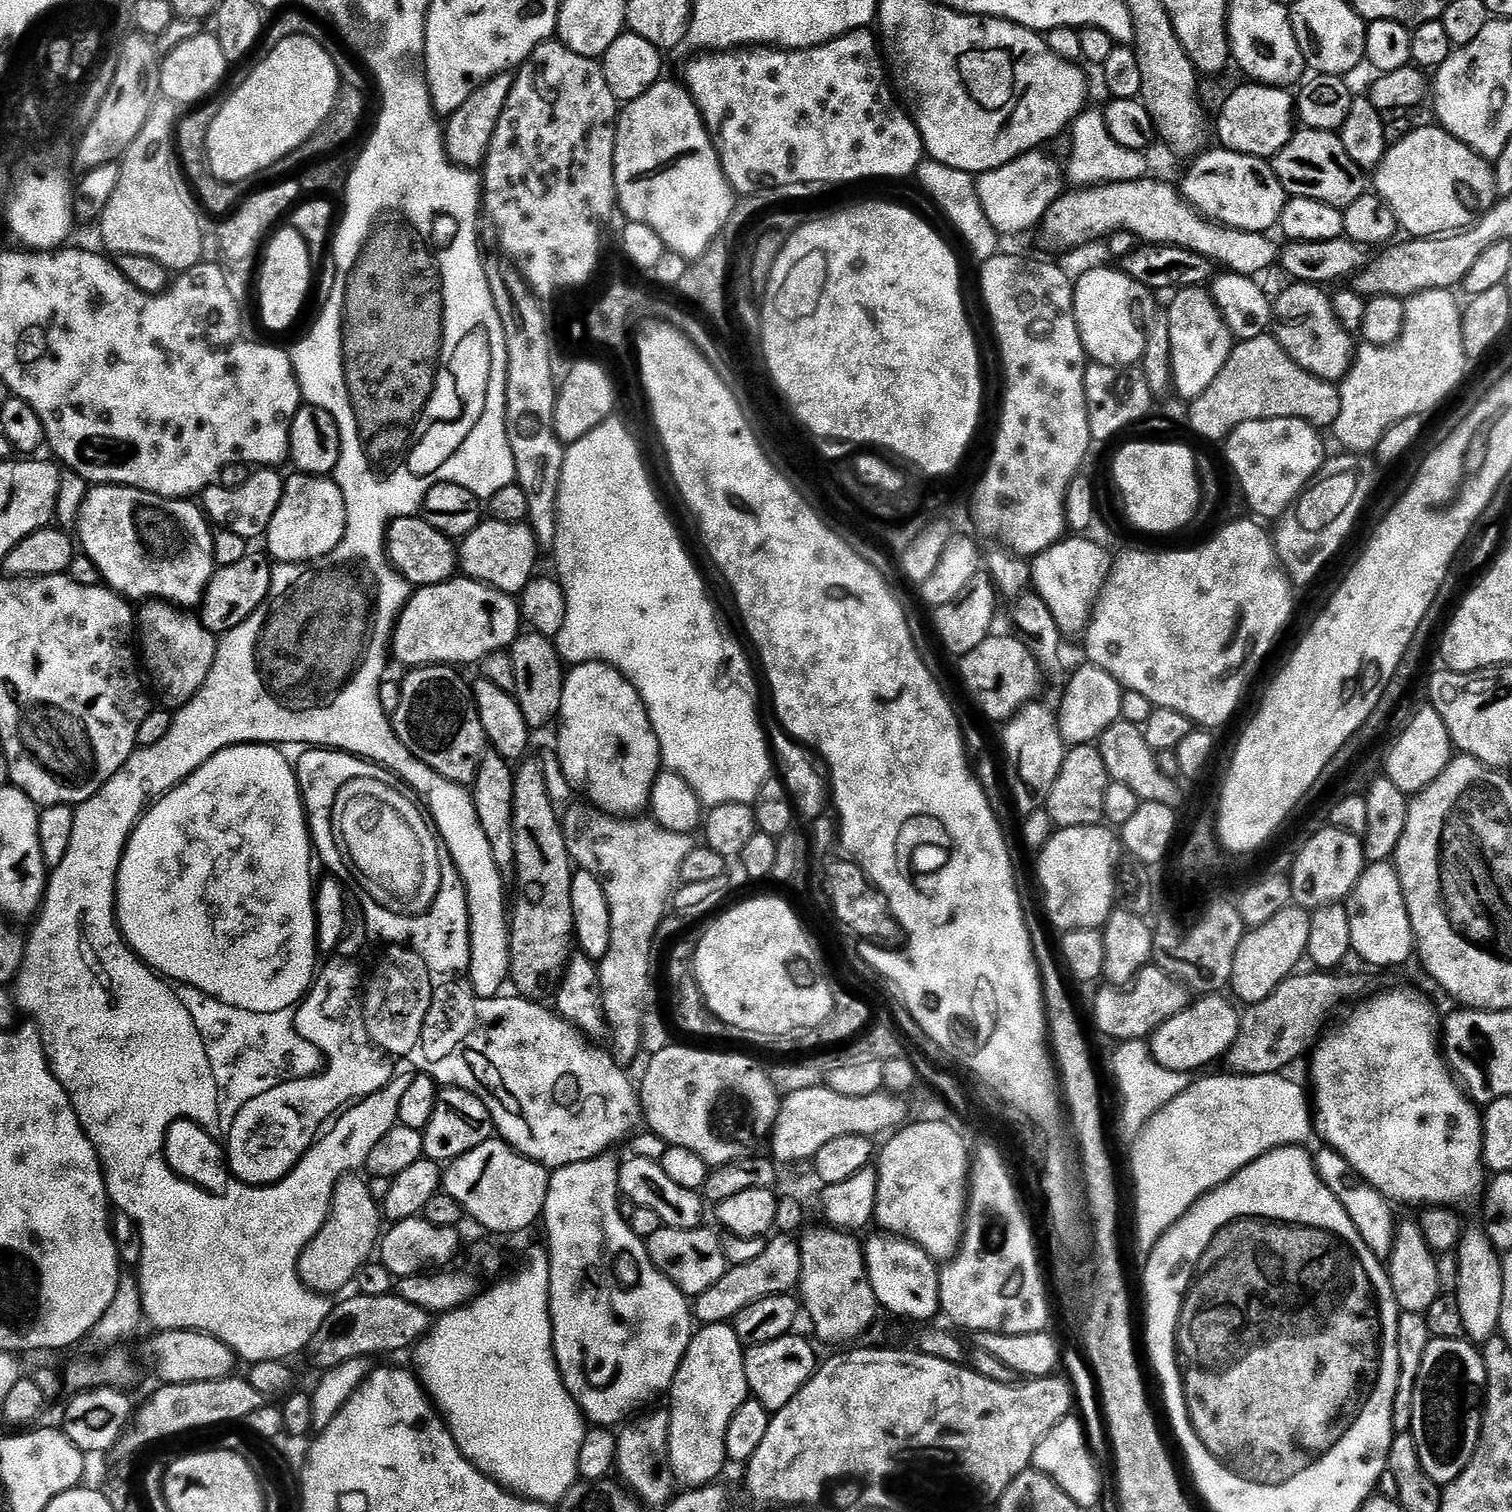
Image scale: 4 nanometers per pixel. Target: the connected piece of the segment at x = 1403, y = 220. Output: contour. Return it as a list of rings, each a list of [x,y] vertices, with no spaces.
[[[1439,126],[1416,128],[1406,133],[1397,144],[1395,141],[1376,165],[1374,175],[1375,195],[1388,205],[1396,216],[1397,225],[1403,231],[1405,228],[1412,238],[1439,238],[1445,234],[1455,234],[1475,224],[1481,213],[1491,208],[1497,199],[1493,165]]]

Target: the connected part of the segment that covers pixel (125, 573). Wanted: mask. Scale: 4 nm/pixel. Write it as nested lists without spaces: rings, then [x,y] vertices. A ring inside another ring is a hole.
[[[97,484],[89,487],[80,501],[78,544],[83,555],[85,552],[96,563],[107,587],[132,602],[167,600],[185,610],[195,609],[203,601],[204,591],[208,589],[212,573],[218,567],[216,544],[212,541],[211,530],[210,521],[199,503],[188,498],[169,500],[167,496],[155,496],[143,488]]]

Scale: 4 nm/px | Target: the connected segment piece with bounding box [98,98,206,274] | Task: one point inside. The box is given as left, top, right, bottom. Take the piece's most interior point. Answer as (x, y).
(159, 217)

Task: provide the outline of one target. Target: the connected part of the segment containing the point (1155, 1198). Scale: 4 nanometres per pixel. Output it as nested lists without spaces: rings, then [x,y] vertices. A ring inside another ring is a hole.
[[[1227,1075],[1197,1079],[1182,1094],[1178,1094],[1174,1102],[1151,1116],[1131,1141],[1132,1192],[1136,1195],[1136,1248],[1141,1254],[1151,1252],[1162,1234],[1166,1234],[1174,1222],[1181,1220],[1192,1209],[1194,1202],[1226,1183],[1238,1170],[1274,1148],[1304,1146],[1314,1136],[1313,1125],[1304,1124],[1299,1110],[1276,1097],[1299,1094],[1299,1086],[1287,1080],[1287,1075]]]

